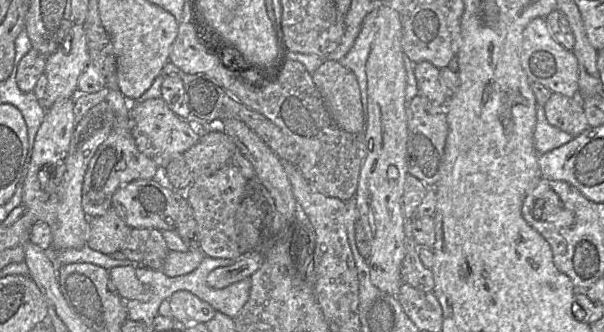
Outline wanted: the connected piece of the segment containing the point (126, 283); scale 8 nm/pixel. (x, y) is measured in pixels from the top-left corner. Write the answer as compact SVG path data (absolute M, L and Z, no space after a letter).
M117 266L110 269L109 278L123 299L149 302L153 297L151 288L139 281L133 266Z

